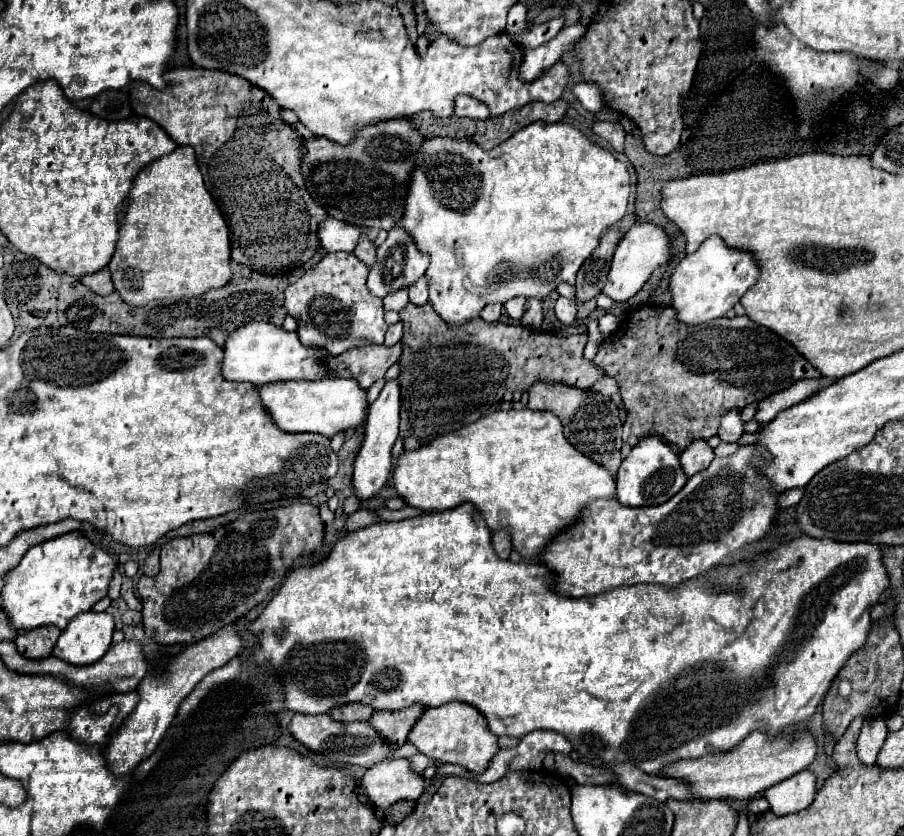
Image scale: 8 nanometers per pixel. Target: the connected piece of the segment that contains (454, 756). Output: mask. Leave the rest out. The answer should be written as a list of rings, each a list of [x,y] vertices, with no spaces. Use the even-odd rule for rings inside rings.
[[[448,702],[436,708],[426,708],[420,720],[416,720],[416,724],[412,726],[408,742],[432,760],[438,760],[442,764],[460,764],[474,774],[484,772],[492,756],[500,750],[498,738],[484,728],[484,718],[480,716],[480,712],[464,702]]]

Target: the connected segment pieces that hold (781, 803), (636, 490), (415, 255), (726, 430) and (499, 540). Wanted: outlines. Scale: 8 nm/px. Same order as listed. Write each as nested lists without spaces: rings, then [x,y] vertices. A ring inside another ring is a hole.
[[[810,770],[798,772],[796,776],[770,786],[764,792],[764,798],[770,804],[770,810],[776,816],[794,814],[806,810],[816,796],[816,774]]]
[[[658,436],[642,438],[622,460],[616,474],[616,500],[624,506],[658,506],[670,500],[686,484],[678,456]]]
[[[394,226],[388,232],[388,238],[384,240],[384,244],[378,246],[376,250],[376,264],[370,268],[370,276],[368,276],[368,288],[374,296],[384,298],[400,288],[408,288],[412,286],[418,278],[424,276],[426,268],[428,268],[428,256],[424,256],[420,250],[416,250],[414,240],[408,236],[408,232],[404,232],[404,228]]]
[[[728,412],[728,416],[722,416],[718,426],[718,438],[722,442],[738,442],[738,438],[744,432],[744,422],[740,420],[740,412]]]
[[[504,530],[494,532],[494,534],[492,534],[492,548],[494,548],[494,552],[496,552],[500,558],[506,560],[506,558],[510,556],[510,552],[512,552],[508,532],[504,532]]]

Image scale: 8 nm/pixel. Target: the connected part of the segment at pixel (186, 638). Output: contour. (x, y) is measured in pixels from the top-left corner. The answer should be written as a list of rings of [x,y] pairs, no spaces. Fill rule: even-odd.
[[[290,504],[270,510],[250,512],[230,524],[218,526],[208,534],[194,534],[186,538],[174,538],[160,548],[160,574],[138,580],[138,592],[142,596],[142,618],[146,636],[158,644],[196,644],[218,632],[220,628],[236,622],[258,604],[272,598],[292,568],[292,562],[300,556],[310,556],[322,546],[324,524],[318,516],[318,506]]]

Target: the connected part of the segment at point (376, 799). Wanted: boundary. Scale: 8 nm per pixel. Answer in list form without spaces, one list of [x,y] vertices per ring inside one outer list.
[[[388,758],[360,778],[358,790],[378,808],[388,808],[398,800],[418,800],[422,796],[422,776],[410,772],[410,762],[404,758]]]

